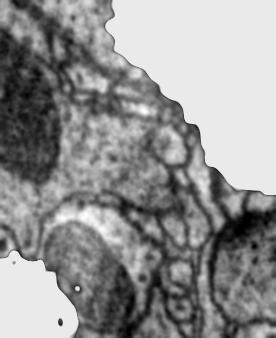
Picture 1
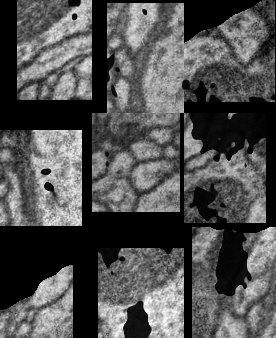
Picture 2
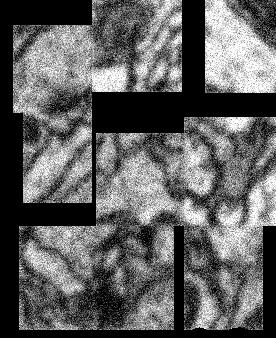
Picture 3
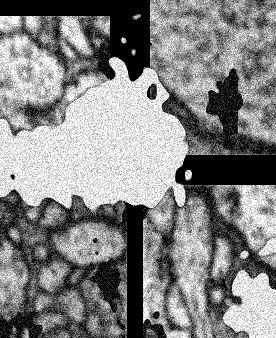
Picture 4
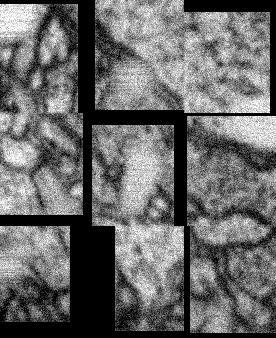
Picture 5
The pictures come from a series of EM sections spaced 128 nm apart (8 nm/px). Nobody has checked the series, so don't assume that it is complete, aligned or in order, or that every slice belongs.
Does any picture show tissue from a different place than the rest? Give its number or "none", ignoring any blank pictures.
3

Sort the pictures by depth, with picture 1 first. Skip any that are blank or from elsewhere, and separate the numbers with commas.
1, 2, 4, 5

